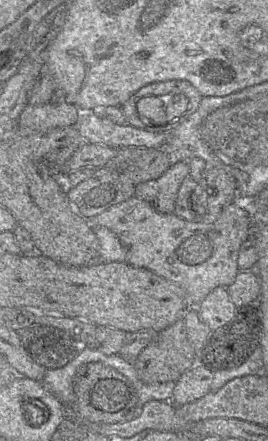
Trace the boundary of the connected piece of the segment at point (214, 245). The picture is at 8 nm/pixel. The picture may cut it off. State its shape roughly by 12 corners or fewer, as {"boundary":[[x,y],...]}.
{"boundary":[[135,195],[86,220],[125,262],[180,285],[188,308],[240,271],[240,196],[212,223]]}

